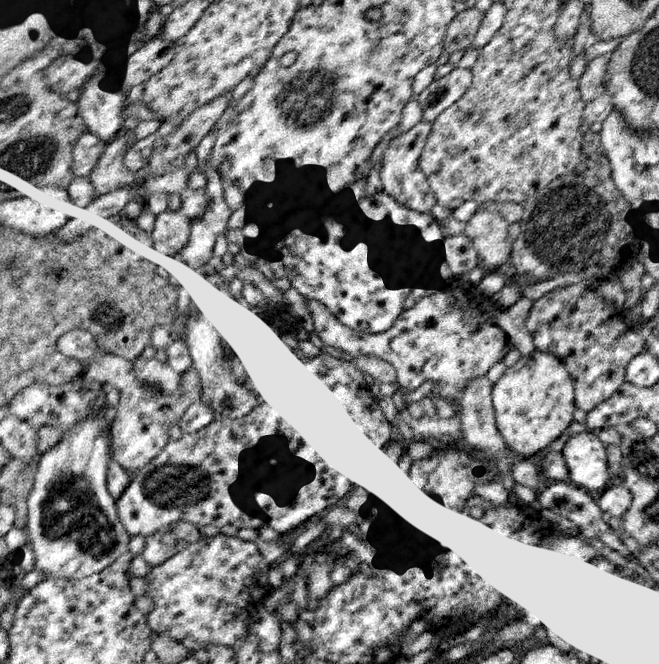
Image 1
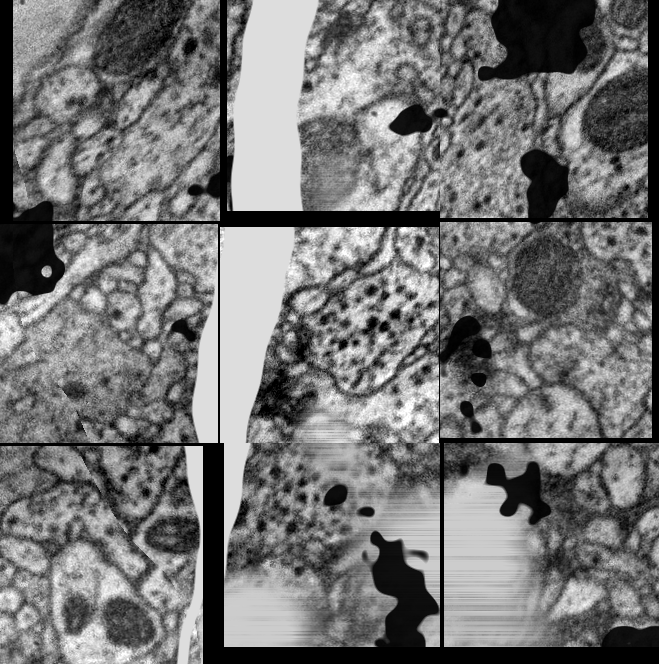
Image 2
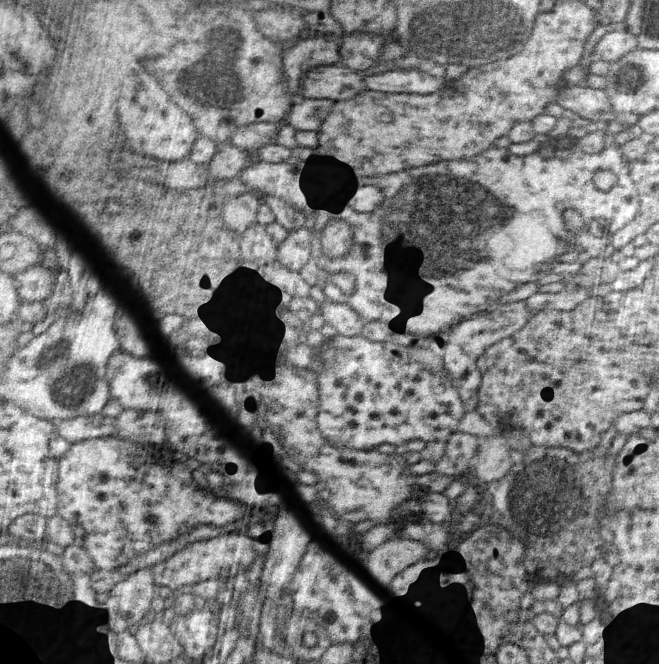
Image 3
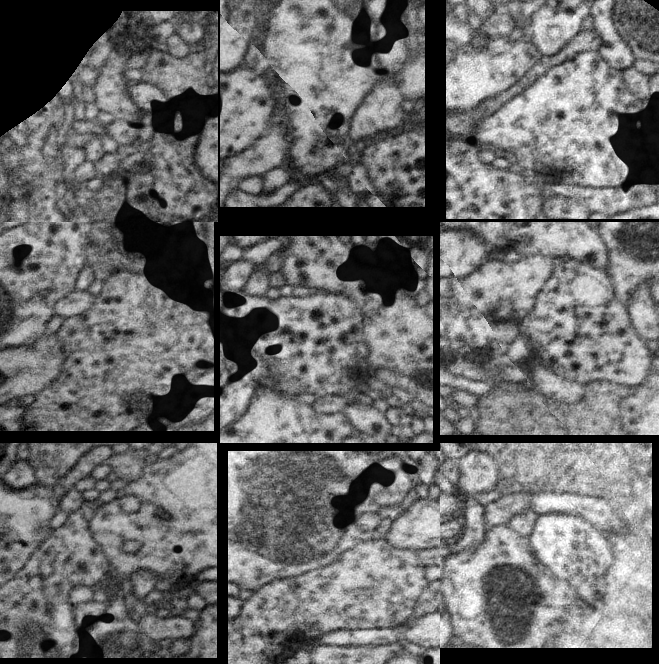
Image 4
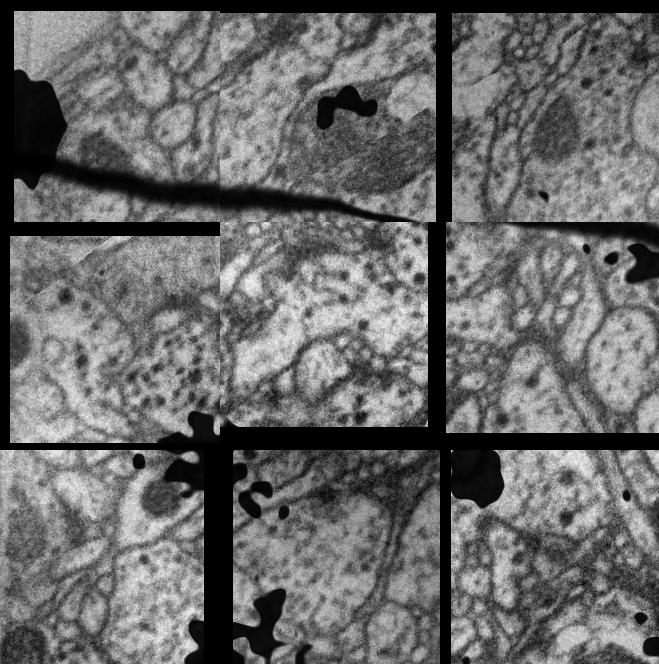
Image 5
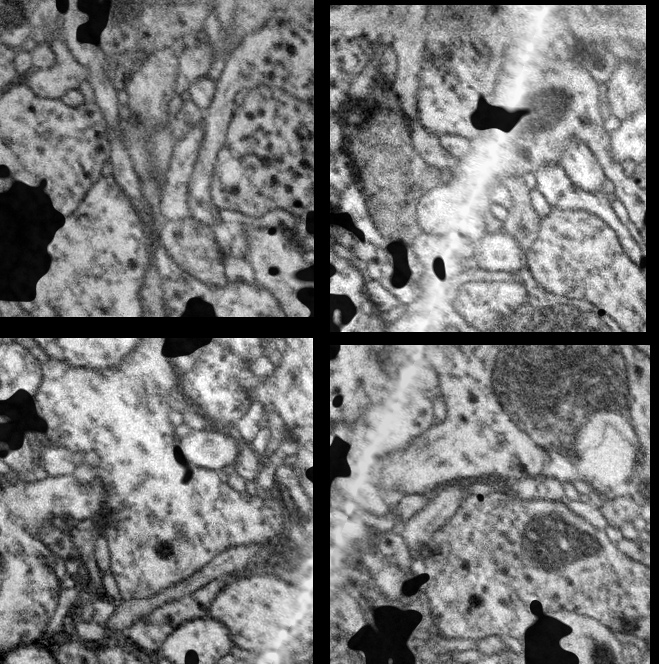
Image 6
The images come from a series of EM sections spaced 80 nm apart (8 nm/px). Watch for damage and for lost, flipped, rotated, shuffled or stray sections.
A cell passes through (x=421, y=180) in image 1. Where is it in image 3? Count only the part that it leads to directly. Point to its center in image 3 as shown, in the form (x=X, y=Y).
(x=471, y=339)

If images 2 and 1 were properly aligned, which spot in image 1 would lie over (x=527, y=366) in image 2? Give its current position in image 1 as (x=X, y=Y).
(x=522, y=327)

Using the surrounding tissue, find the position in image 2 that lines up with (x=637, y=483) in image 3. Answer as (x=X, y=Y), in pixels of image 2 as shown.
(x=591, y=206)

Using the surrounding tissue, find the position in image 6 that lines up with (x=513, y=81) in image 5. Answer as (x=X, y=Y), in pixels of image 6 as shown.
(x=608, y=498)

